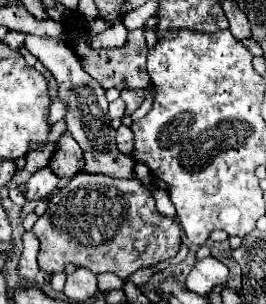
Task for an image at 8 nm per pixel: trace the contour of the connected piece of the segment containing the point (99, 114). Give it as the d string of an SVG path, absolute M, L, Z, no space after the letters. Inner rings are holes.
M26 35L24 47L52 73L52 77L58 83L58 99L66 103L66 125L72 137L78 141L80 149L84 151L84 173L100 173L116 179L130 179L134 169L134 159L130 155L124 155L116 147L116 131L110 127L108 117L108 99L104 89L98 81L94 81L80 65L76 55L66 47L66 43L60 37L38 37L38 35Z

